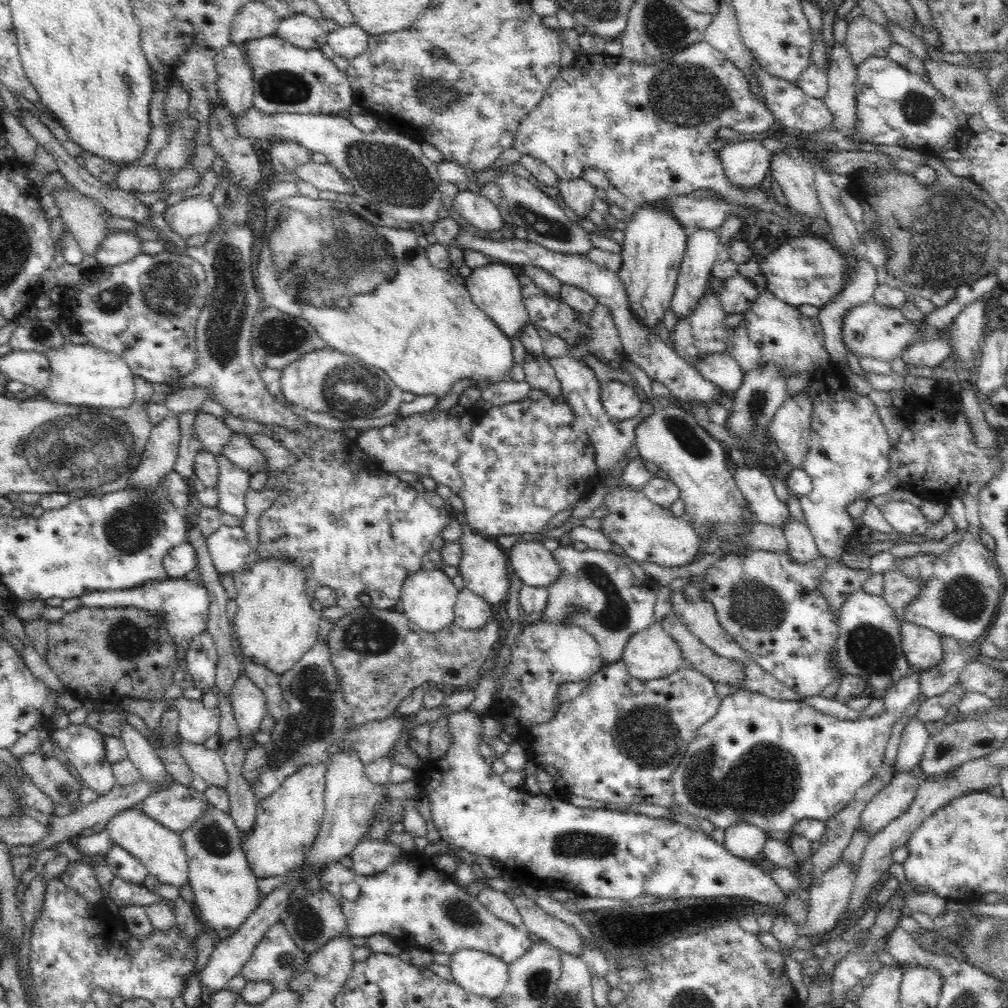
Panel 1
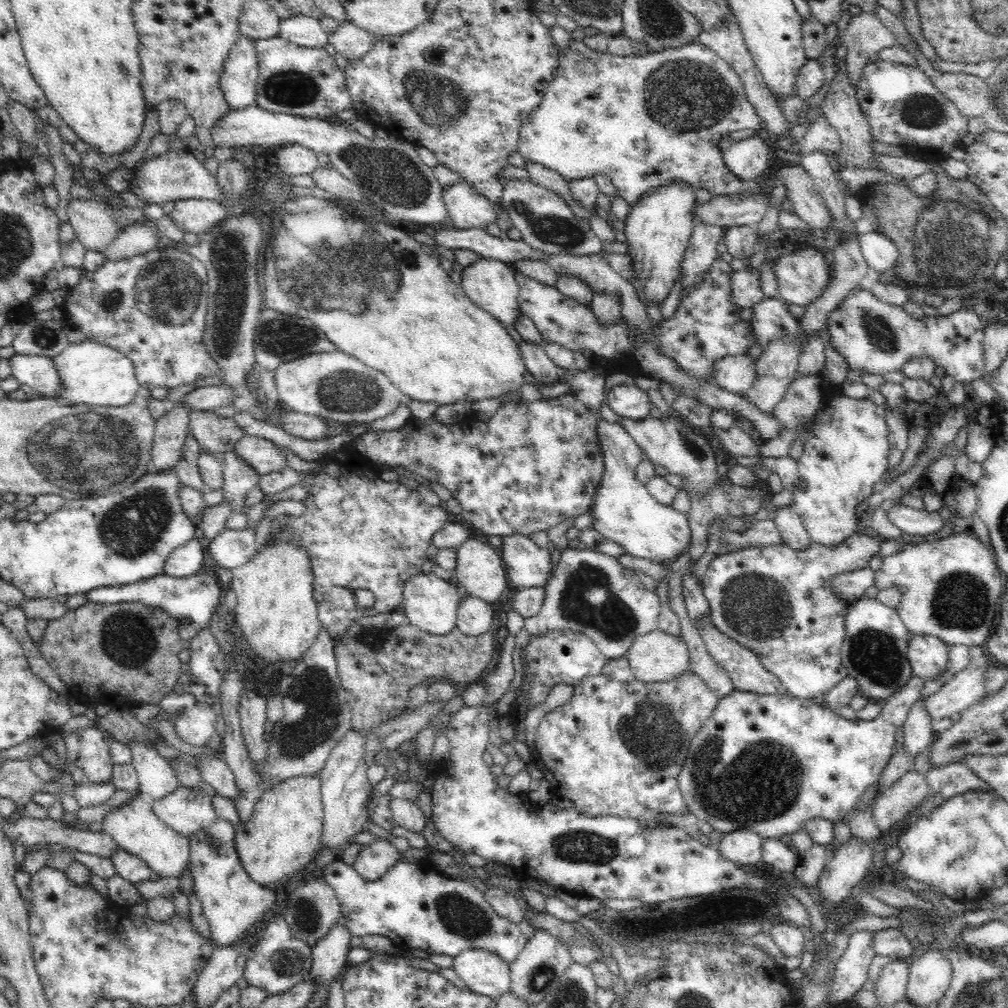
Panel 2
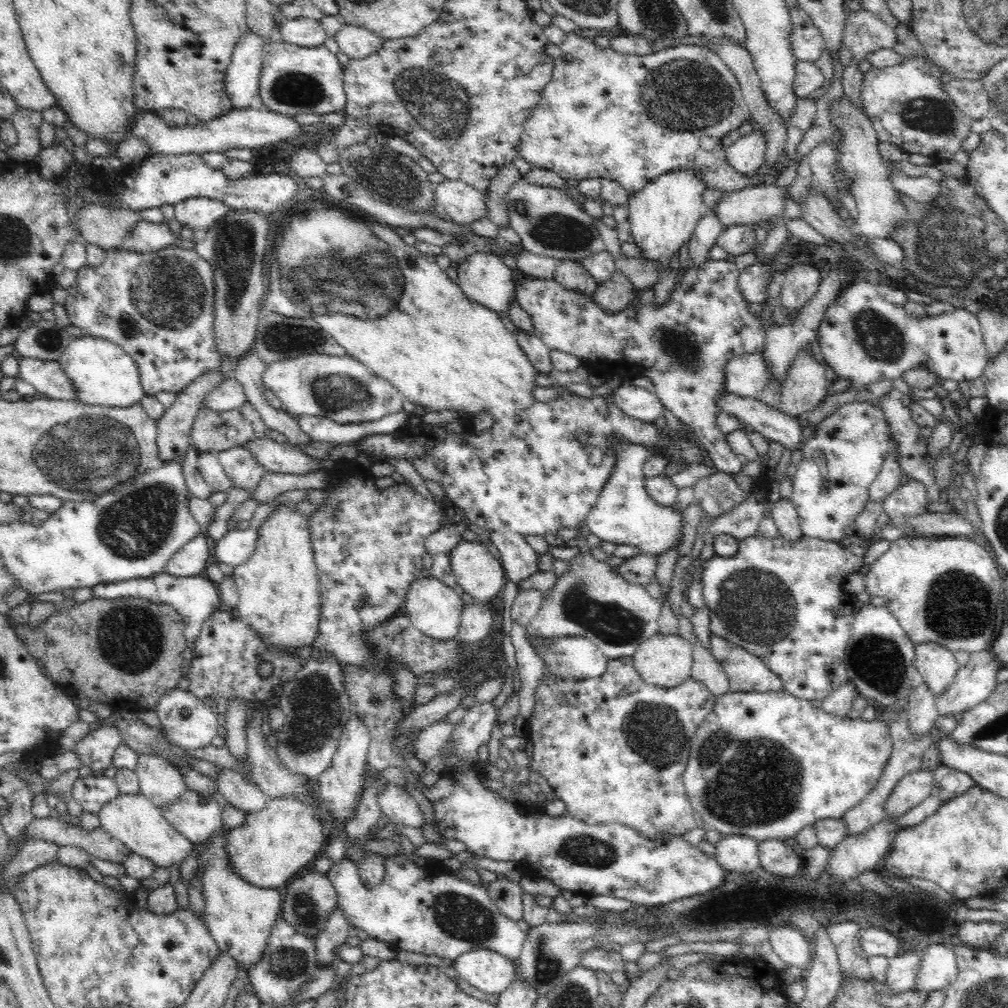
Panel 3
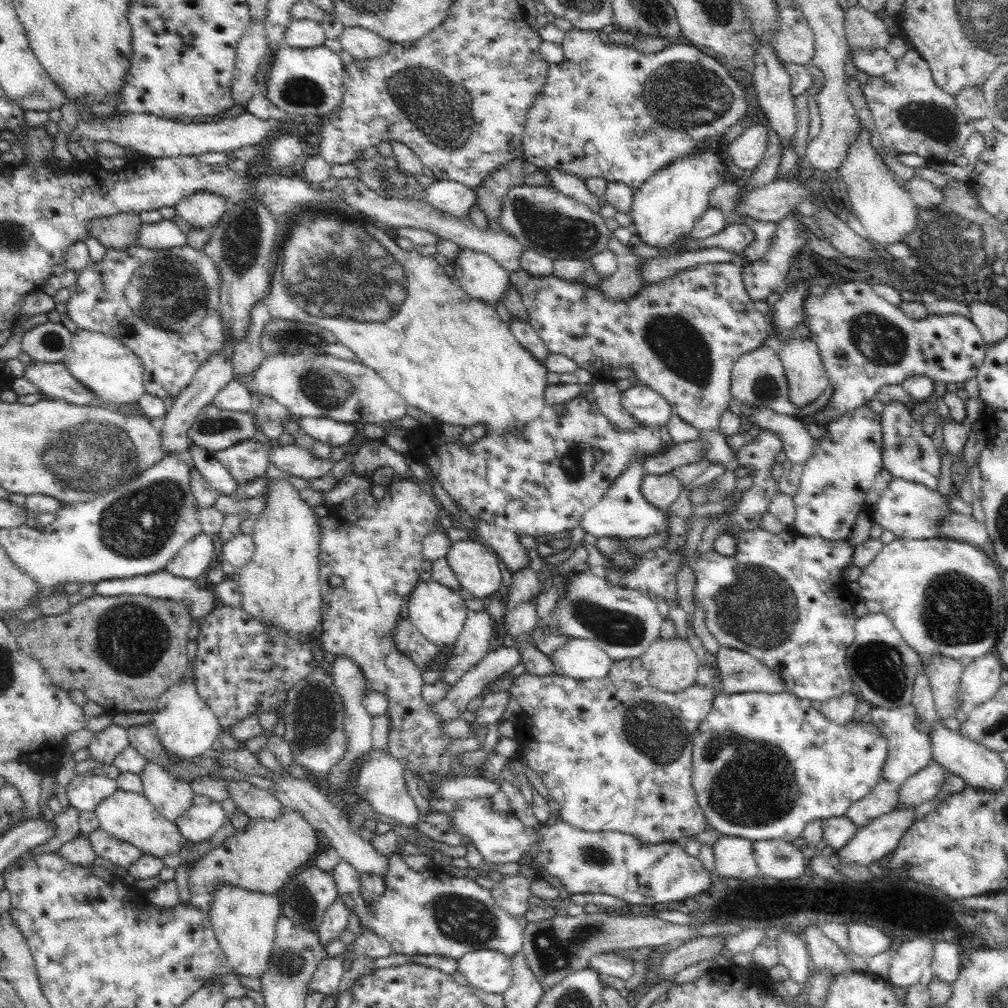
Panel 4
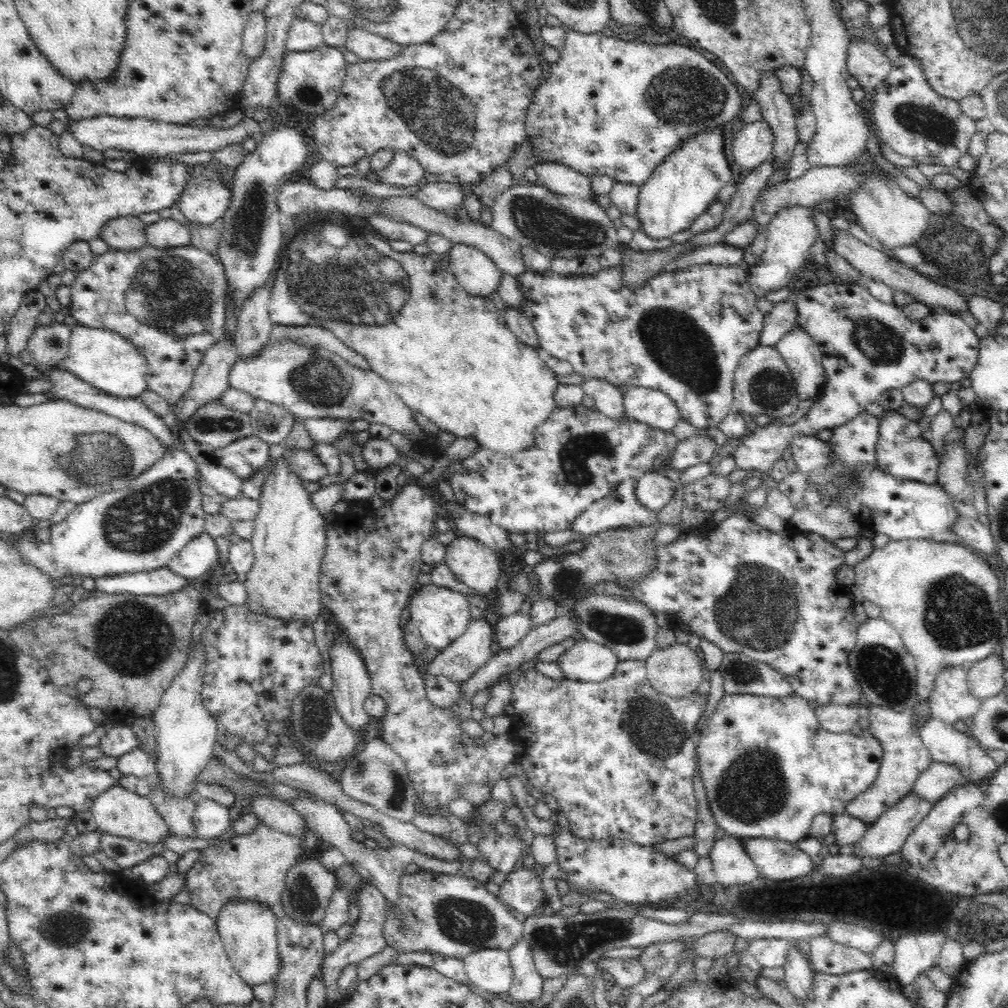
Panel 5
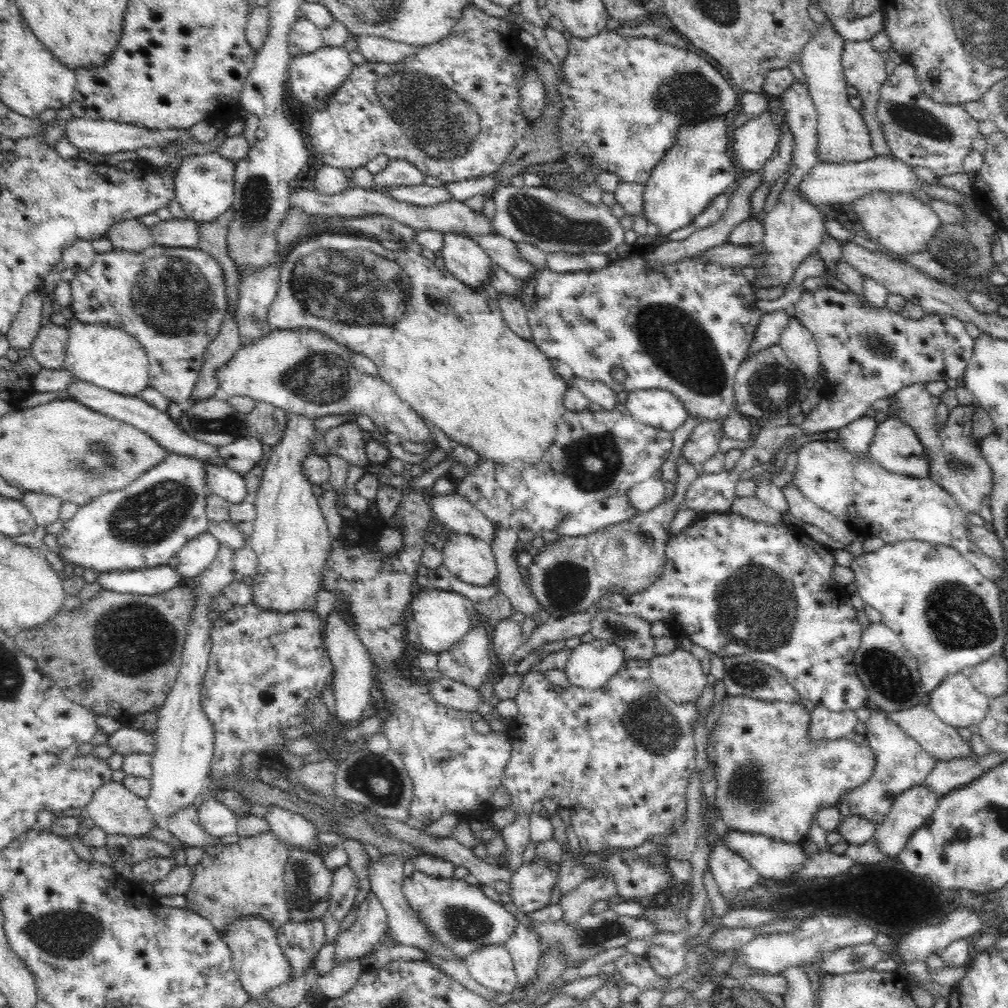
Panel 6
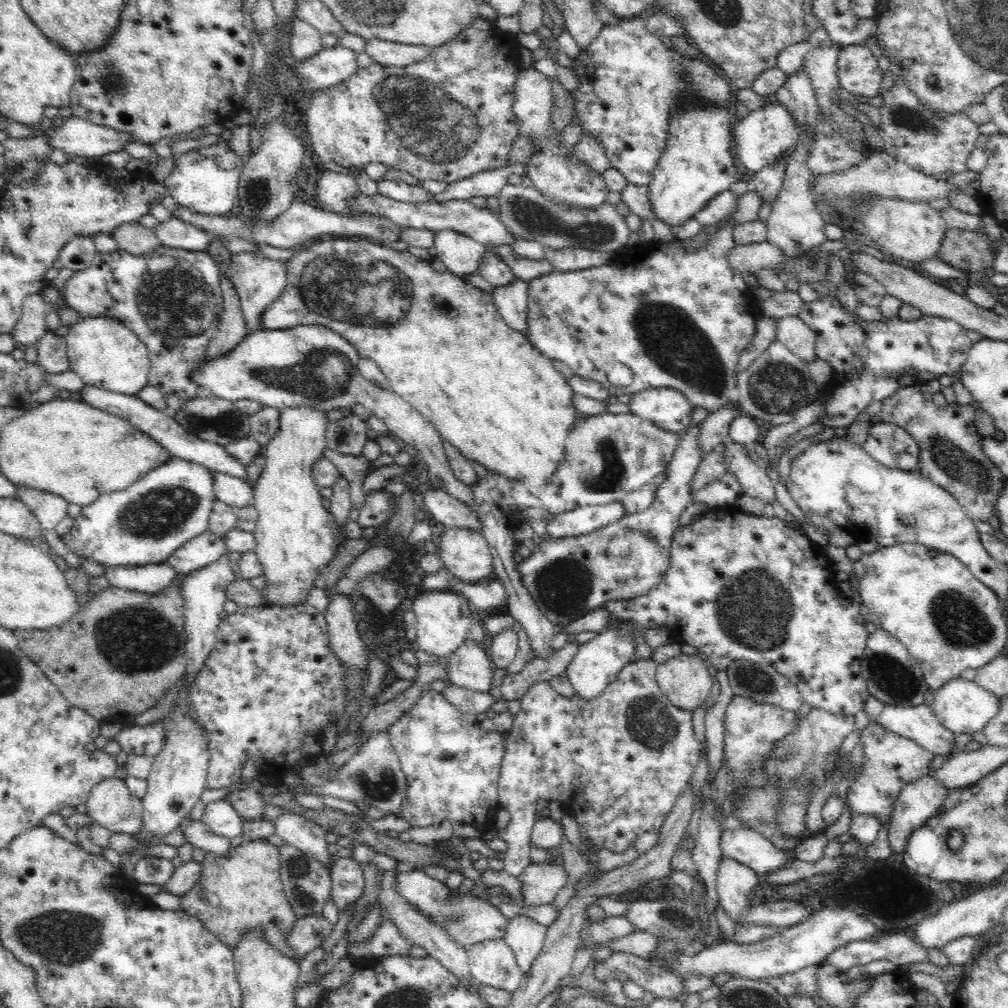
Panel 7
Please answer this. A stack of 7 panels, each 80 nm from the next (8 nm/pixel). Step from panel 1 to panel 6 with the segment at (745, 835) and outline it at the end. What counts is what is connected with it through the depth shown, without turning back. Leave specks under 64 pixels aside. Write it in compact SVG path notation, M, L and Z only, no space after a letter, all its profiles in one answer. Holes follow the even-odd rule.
M720 842L709 856L709 870L730 908L735 908L737 894L758 882L760 874L740 855Z

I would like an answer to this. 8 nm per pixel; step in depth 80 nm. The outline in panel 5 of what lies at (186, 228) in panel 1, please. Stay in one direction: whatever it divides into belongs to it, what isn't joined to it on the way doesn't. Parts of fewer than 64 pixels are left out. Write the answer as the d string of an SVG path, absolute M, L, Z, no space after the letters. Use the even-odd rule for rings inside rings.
M213 159L207 165L193 166L185 190L178 196L177 202L188 222L212 225L222 220L231 203L231 196L231 186L222 181L221 164Z

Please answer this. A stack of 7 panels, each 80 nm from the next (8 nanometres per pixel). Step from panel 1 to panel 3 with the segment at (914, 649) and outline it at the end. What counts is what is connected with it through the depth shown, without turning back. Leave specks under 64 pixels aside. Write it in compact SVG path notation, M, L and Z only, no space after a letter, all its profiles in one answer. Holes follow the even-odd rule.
M934 642L917 644L915 652L916 669L929 686L930 694L943 695L961 667L956 654Z

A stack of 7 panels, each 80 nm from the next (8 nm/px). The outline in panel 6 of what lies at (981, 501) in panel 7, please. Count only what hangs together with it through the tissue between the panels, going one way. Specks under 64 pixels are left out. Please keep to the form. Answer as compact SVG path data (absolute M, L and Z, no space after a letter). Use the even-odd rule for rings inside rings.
M914 383L890 397L886 415L914 429L914 434L924 447L924 456L928 459L929 478L945 488L966 515L980 516L981 506L987 503L993 487L993 472L980 450L980 440L975 440L971 435L975 407L976 404L959 404L950 409L946 420L941 420L936 406L932 404L932 395L926 391L926 384Z

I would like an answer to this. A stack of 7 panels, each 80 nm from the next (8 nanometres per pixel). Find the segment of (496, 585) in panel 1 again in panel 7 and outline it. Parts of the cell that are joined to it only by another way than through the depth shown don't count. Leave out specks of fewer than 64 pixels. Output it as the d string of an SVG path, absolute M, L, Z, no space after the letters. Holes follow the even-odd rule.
M446 527L440 536L439 553L443 568L463 583L476 584L493 569L487 540L472 529Z

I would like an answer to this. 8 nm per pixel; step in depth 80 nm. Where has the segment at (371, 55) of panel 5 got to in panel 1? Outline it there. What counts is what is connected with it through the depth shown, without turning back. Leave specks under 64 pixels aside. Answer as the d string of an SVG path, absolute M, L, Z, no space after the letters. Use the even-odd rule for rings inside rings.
M356 23L339 26L327 34L327 44L334 49L336 55L348 61L364 54L368 48L370 34Z

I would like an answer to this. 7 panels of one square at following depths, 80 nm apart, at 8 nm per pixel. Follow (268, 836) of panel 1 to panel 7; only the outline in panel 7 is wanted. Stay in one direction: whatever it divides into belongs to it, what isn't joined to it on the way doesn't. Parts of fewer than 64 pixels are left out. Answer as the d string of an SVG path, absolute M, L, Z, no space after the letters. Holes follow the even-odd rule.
M275 839L244 840L241 846L232 847L228 856L206 853L202 874L186 894L178 896L180 909L202 921L232 952L246 933L262 933L270 947L299 964L304 956L297 956L288 937L297 916L283 891L279 856Z

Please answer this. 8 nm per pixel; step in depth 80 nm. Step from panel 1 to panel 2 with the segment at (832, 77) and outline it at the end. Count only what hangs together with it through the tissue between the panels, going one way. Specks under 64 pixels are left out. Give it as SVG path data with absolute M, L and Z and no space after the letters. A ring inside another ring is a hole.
M842 59L842 70L836 74L829 94L824 98L822 110L828 118L828 123L830 123L840 135L840 150L836 156L844 161L845 166L879 170L879 166L877 162L875 162L876 153L873 150L875 140L871 135L870 124L868 124L868 120L864 112L862 112L862 108L857 100L857 92L855 92L855 88L851 86L845 74L844 59Z

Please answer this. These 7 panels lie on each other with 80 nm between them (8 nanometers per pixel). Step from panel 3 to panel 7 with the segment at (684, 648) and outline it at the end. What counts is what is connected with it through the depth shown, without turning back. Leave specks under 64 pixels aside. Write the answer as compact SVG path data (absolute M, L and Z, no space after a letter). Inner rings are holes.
M686 654L658 665L656 680L672 705L690 713L705 704L712 688L706 662Z

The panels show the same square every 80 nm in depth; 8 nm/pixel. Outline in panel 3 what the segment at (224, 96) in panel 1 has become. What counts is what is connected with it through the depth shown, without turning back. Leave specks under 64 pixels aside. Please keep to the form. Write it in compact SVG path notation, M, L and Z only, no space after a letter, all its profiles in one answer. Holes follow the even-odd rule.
M249 30L238 40L226 72L225 90L234 108L255 106L260 94L266 40Z

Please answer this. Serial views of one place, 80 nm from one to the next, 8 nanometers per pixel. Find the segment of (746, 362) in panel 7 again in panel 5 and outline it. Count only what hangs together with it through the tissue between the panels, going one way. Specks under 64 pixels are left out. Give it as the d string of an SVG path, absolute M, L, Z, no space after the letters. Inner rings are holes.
M781 301L765 313L763 328L758 338L757 345L774 347L784 336L790 333L797 325L798 311L795 301Z

